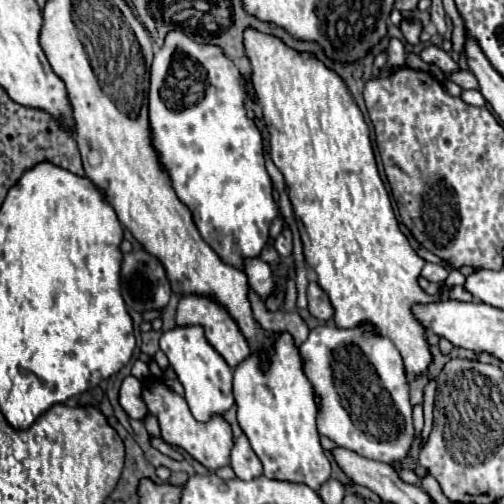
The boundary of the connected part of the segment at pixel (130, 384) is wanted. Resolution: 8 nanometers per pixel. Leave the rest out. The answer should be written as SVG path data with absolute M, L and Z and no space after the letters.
M127 376L119 390L119 404L133 420L143 420L147 416L147 406L143 402L143 384L135 376Z

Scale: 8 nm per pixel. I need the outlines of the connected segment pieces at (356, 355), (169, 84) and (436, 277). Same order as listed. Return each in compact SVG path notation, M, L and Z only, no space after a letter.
M325 324L309 332L309 338L301 344L299 352L303 358L305 376L321 396L321 414L317 416L319 434L331 438L337 446L385 464L403 460L409 454L409 448L413 444L413 408L409 404L409 386L401 354L389 338L375 336L373 326L369 324L351 330L341 330L333 324Z
M169 32L163 48L155 54L151 64L149 88L149 126L151 144L159 154L163 170L171 178L177 198L191 210L201 238L217 252L217 256L237 268L245 270L247 258L257 258L269 240L269 226L279 214L273 200L273 184L265 170L261 148L261 134L253 120L245 116L245 80L235 64L223 56L221 48L211 44L197 44L181 32Z
M425 262L423 272L421 272L421 276L427 278L429 282L441 282L441 280L447 278L447 274L449 274L449 272L447 272L443 266L439 266L439 264L431 264L431 262Z

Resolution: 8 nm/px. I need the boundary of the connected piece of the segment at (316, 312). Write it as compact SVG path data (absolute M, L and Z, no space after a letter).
M315 280L309 282L309 288L307 288L307 302L309 302L309 312L311 316L315 316L317 320L331 320L333 318L333 308L329 304L329 298L327 294L319 288L319 284Z

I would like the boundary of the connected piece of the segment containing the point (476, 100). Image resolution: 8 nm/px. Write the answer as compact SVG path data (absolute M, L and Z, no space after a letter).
M463 90L461 100L467 102L467 104L471 104L471 106L485 106L485 98L481 96L479 90Z

